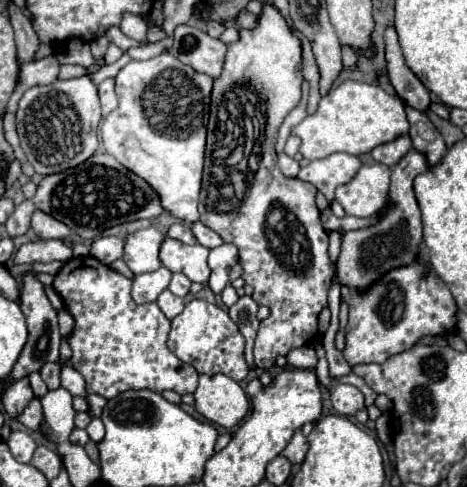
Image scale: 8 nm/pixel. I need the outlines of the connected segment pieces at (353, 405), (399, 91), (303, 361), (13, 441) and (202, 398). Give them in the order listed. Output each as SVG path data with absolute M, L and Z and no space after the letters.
M336 383L332 389L332 405L340 415L356 415L360 409L366 409L362 391L342 383Z
M388 27L384 33L386 41L386 59L388 59L388 77L392 87L396 89L396 95L410 107L418 111L428 111L430 109L430 93L428 89L420 83L420 79L408 69L404 63L404 55L398 43L398 35L394 27Z
M307 345L301 348L292 349L290 355L286 357L292 365L292 367L298 367L298 369L314 369L316 363L318 363L318 357L315 350Z
M12 431L6 443L8 443L12 455L20 463L30 463L32 455L34 455L34 449L36 449L36 443L34 443L34 439L26 431Z
M216 373L200 375L198 389L194 391L194 407L212 423L234 427L246 417L250 401L244 389L234 379Z

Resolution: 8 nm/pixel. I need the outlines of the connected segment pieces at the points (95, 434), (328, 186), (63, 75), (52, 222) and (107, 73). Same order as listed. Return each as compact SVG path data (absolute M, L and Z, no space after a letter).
M92 419L90 425L86 427L86 431L88 431L88 435L90 435L90 439L92 439L94 443L102 443L102 439L104 439L104 425L102 425L102 419Z
M336 153L302 167L298 173L298 179L312 183L320 193L326 195L328 201L332 201L336 187L350 183L360 167L362 167L362 161L356 155Z
M61 65L59 78L60 79L70 79L74 77L80 77L87 73L86 68L78 65Z
M36 211L32 215L32 229L40 239L66 239L70 235L70 227L44 211Z
M124 53L115 63L101 67L100 70L103 71L103 81L107 78L115 78L118 71L120 71L120 69L122 69L122 67L124 67L125 64L129 63L130 61L131 57L127 53Z

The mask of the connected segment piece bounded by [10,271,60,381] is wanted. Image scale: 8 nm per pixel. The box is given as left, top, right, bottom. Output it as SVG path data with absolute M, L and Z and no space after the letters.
M26 271L22 275L22 291L20 291L20 309L26 315L26 325L28 325L28 341L24 345L22 355L18 357L12 373L10 373L10 381L16 381L20 377L26 377L32 371L40 371L44 363L60 361L60 333L58 333L58 311L52 307L52 303L48 301L46 293L44 293L44 285L40 283L40 279L36 277L36 273Z

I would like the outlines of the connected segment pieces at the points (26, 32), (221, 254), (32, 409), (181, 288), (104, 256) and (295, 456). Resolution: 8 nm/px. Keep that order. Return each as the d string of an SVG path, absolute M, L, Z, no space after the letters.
M10 3L10 21L12 21L12 27L16 31L16 45L18 45L18 57L28 63L28 61L34 61L36 57L36 51L40 47L40 39L30 23L30 19L26 19L22 15L22 11Z
M222 243L220 247L210 249L208 265L212 269L212 275L208 285L214 293L222 293L222 289L228 285L228 271L236 261L238 261L238 247L232 243Z
M32 399L30 405L24 409L24 413L18 417L20 423L24 423L28 429L42 433L42 423L44 423L44 413L42 413L42 405L38 399Z
M172 273L172 281L168 285L168 289L178 295L178 297L186 297L188 295L188 289L190 289L190 279L184 275L184 273Z
M100 237L90 247L90 255L102 261L104 265L110 265L112 261L120 259L122 253L124 253L124 239L120 237Z
M298 429L298 431L294 433L294 437L290 439L290 443L286 445L286 449L282 451L282 455L284 455L286 459L290 459L292 463L302 463L304 457L306 457L306 453L308 453L308 439L306 439L304 433Z

